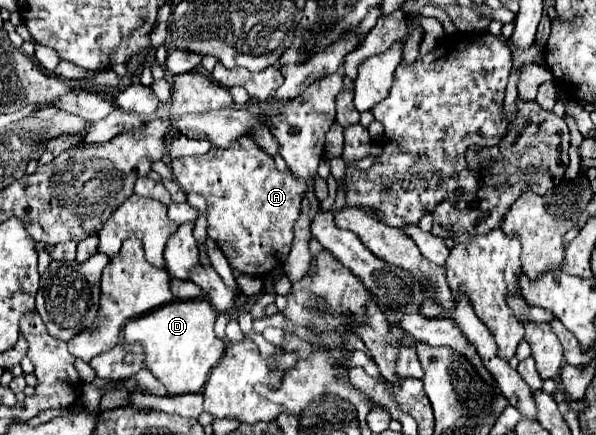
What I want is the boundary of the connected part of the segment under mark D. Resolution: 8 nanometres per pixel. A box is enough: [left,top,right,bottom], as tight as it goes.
[123,301,225,395]

